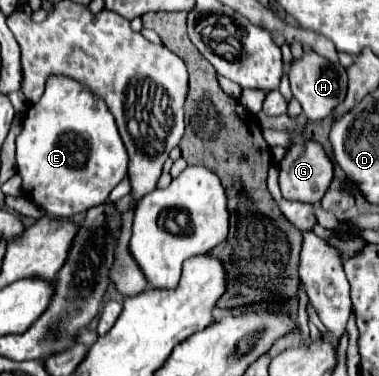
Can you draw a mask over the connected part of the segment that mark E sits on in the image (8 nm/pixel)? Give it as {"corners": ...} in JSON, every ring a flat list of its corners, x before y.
{"corners":[[49,76,43,98,27,110,23,130,17,136,17,174,23,180,23,194,53,218,71,218,103,204,109,192,127,176,127,152,105,102,93,98,83,84,67,76]]}

